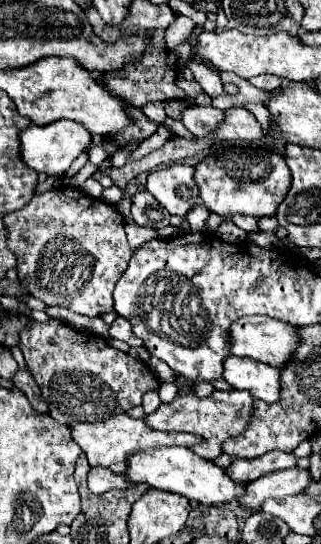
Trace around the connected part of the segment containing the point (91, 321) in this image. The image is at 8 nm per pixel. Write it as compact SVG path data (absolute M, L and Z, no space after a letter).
M47 307L47 315L51 319L59 319L59 321L65 321L69 323L71 327L79 329L79 331L89 331L93 335L99 335L103 337L105 341L111 339L109 335L109 325L101 319L101 317L81 317L73 311L67 311L67 309L61 309L61 307Z

